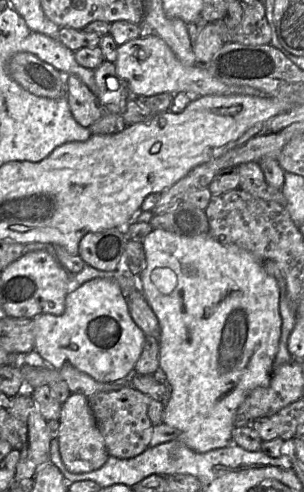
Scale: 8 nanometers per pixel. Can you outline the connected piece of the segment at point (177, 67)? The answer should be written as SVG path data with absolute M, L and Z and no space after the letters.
M156 34L143 35L118 46L114 63L117 74L127 83L131 96L134 97L160 93L175 95L180 92L199 96L264 95L261 91L249 86L226 84L214 77L207 69L201 69L195 65L183 65L169 46Z

